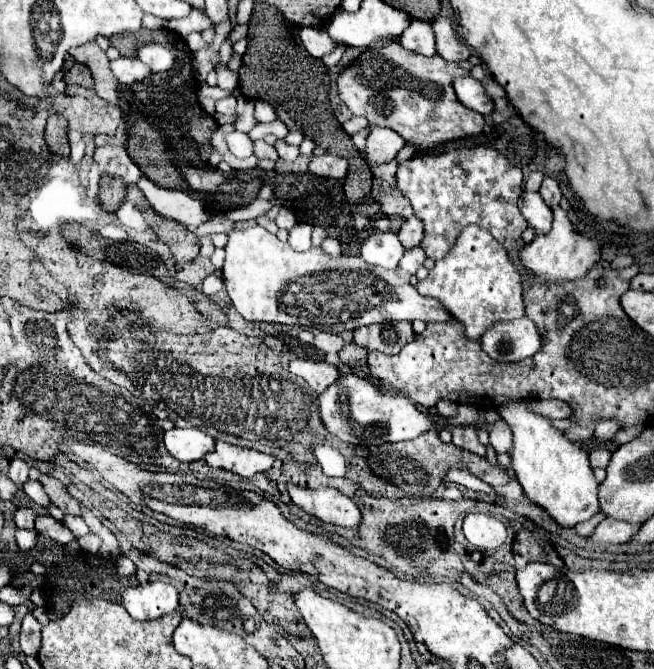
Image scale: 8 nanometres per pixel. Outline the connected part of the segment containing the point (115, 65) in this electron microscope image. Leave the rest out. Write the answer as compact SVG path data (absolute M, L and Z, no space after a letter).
M120 56L118 60L110 62L110 68L112 68L114 76L120 80L120 84L124 84L124 86L142 82L144 78L148 78L152 74L150 68L146 68L146 64L142 64L138 58Z

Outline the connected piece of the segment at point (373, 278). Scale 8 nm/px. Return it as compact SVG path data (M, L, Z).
M262 226L246 230L232 230L226 244L226 260L222 268L224 286L234 308L250 322L276 322L276 324L298 324L316 326L322 332L340 334L344 330L356 330L358 326L370 326L384 320L424 320L424 322L448 322L452 316L442 308L436 298L428 298L416 292L416 288L392 272L374 264L366 264L362 256L330 256L312 246L306 252L296 252L288 242L278 240Z

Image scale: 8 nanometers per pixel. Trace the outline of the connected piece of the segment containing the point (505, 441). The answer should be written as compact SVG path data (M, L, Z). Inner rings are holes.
M504 420L492 422L488 434L490 434L490 446L496 452L508 452L510 450L510 446L512 446L512 432L510 432L510 428L508 428L508 424Z

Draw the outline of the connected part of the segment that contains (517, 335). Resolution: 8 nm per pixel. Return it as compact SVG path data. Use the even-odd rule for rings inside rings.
M518 318L518 320L506 320L490 326L486 334L482 336L482 348L496 360L496 362L520 362L542 348L542 338L538 338L538 328L530 318Z

